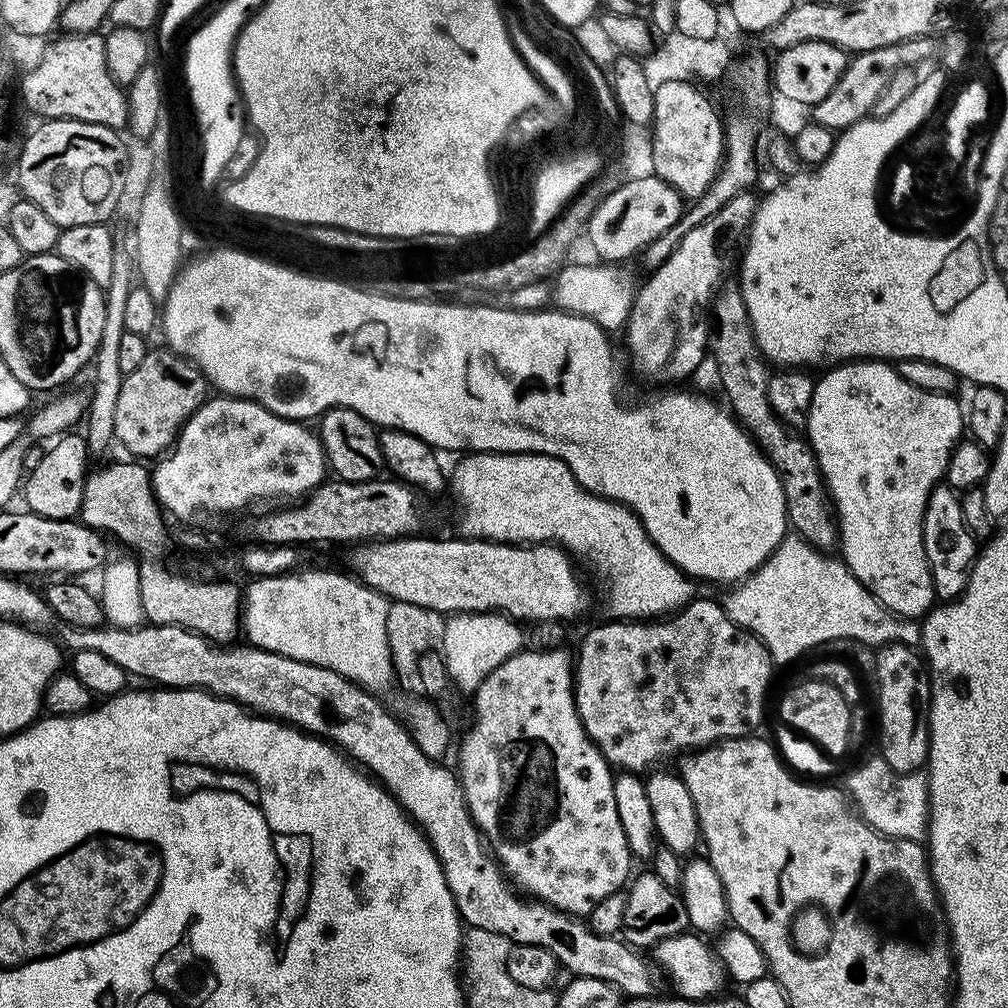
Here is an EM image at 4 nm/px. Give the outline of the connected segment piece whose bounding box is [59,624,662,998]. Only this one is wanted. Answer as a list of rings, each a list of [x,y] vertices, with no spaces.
[[[148,624],[147,626],[141,626],[138,628],[114,628],[111,626],[101,626],[99,628],[70,628],[67,626],[61,627],[59,639],[62,641],[65,649],[71,650],[72,652],[81,652],[82,650],[95,650],[98,654],[103,654],[106,658],[110,658],[110,662],[116,663],[118,666],[122,666],[122,670],[127,672],[129,677],[136,678],[141,676],[144,680],[153,680],[151,683],[156,686],[163,686],[166,688],[199,688],[205,692],[211,692],[213,696],[222,696],[225,700],[235,700],[237,704],[251,710],[256,714],[263,714],[268,718],[275,718],[285,724],[291,724],[292,727],[300,729],[302,732],[307,732],[313,736],[319,736],[329,742],[335,747],[343,750],[357,765],[363,766],[379,783],[383,784],[389,792],[392,793],[400,807],[404,809],[405,813],[418,825],[421,832],[424,833],[428,838],[429,844],[432,849],[436,851],[436,857],[440,859],[440,865],[444,871],[444,877],[446,882],[450,886],[450,894],[454,898],[456,908],[460,912],[461,921],[468,928],[477,927],[481,930],[492,931],[497,938],[501,941],[508,940],[512,944],[529,944],[530,946],[542,946],[546,950],[550,950],[550,954],[554,954],[557,965],[560,968],[572,972],[573,977],[585,976],[586,978],[601,979],[602,982],[609,983],[610,986],[617,989],[617,991],[628,998],[652,998],[657,995],[656,992],[660,988],[660,980],[662,984],[662,973],[659,968],[655,967],[651,959],[645,958],[643,960],[641,953],[637,949],[633,948],[631,944],[625,942],[623,939],[617,938],[616,936],[602,936],[600,934],[594,934],[594,930],[590,927],[579,916],[569,916],[567,912],[560,912],[557,908],[552,907],[551,904],[543,903],[535,898],[525,898],[513,885],[510,883],[507,876],[504,874],[504,869],[500,867],[499,863],[490,855],[489,849],[486,847],[486,841],[483,836],[480,835],[480,827],[474,822],[474,818],[470,814],[470,810],[466,806],[466,798],[464,797],[464,787],[460,784],[460,777],[453,769],[445,767],[444,764],[437,762],[435,759],[427,757],[426,754],[420,749],[420,744],[415,740],[411,734],[411,731],[403,723],[400,724],[379,704],[377,697],[373,693],[369,692],[367,688],[362,688],[360,685],[353,682],[353,680],[347,680],[342,678],[342,674],[338,674],[334,670],[329,668],[323,668],[322,666],[314,666],[310,662],[298,662],[294,658],[286,658],[282,654],[274,654],[273,652],[267,652],[261,648],[254,648],[251,646],[243,646],[244,648],[232,648],[236,646],[214,646],[213,641],[206,639],[204,636],[199,636],[197,632],[191,632],[188,628],[182,626],[174,626],[173,624]]]

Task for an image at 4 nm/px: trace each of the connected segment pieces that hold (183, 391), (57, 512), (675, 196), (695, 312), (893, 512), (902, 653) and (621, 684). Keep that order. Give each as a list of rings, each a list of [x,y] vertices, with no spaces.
[[[153,347],[142,363],[123,377],[114,411],[115,439],[124,448],[132,448],[133,457],[159,457],[171,449],[180,435],[180,427],[209,399],[210,385],[196,365],[167,347]]]
[[[65,434],[55,441],[45,451],[42,463],[38,465],[33,472],[27,473],[26,479],[22,484],[22,500],[26,503],[27,511],[36,512],[40,516],[46,518],[58,518],[59,520],[71,520],[79,513],[82,506],[82,498],[84,497],[84,479],[88,477],[90,471],[90,453],[88,451],[88,443],[83,435],[72,436],[76,434]]]
[[[652,175],[627,181],[612,188],[599,207],[592,212],[586,225],[586,240],[592,243],[594,251],[604,262],[628,262],[631,256],[639,257],[670,226],[680,220],[686,209],[686,200],[678,189],[667,184],[662,178]]]
[[[754,192],[738,193],[708,221],[694,226],[678,242],[670,258],[651,269],[649,276],[652,277],[639,285],[622,335],[632,368],[642,379],[660,384],[656,386],[676,386],[706,360],[710,309],[718,289],[725,283],[728,260],[735,261],[741,255],[756,213],[758,196]]]
[[[853,360],[825,372],[828,373],[819,377],[814,386],[806,439],[818,458],[824,484],[832,497],[840,530],[839,555],[854,578],[874,594],[885,610],[906,620],[923,618],[932,611],[938,597],[922,546],[922,518],[932,489],[943,481],[950,454],[965,431],[961,401],[959,404],[955,395],[930,394],[910,386],[891,363],[883,360]]]
[[[882,644],[875,649],[876,700],[880,703],[879,755],[897,774],[918,772],[928,762],[928,707],[932,685],[926,661],[911,644]]]
[[[694,598],[685,604],[679,612],[673,612],[667,618],[653,618],[629,622],[615,618],[607,621],[609,624],[596,624],[580,640],[580,653],[574,656],[574,691],[576,693],[576,709],[580,715],[582,726],[586,734],[598,746],[598,750],[606,757],[613,769],[637,774],[647,773],[649,770],[659,769],[667,760],[675,761],[685,754],[709,744],[716,744],[719,740],[732,740],[735,736],[747,736],[757,731],[760,719],[764,716],[764,695],[768,692],[768,683],[772,680],[774,661],[754,633],[747,632],[738,626],[724,612],[723,603],[712,600]]]

